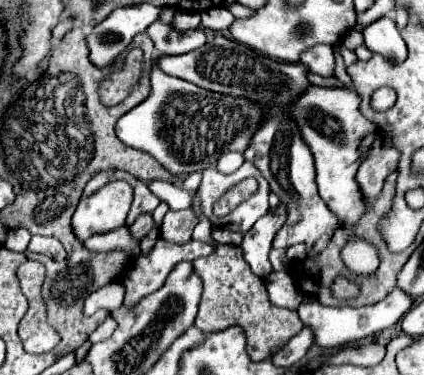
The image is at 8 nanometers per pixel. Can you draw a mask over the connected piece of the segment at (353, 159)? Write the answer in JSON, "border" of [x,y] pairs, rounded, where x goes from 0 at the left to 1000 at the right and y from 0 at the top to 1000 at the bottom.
{"border":[[[724,232],[672,296],[686,301],[715,376],[729,387],[743,424],[743,488],[757,531],[771,552],[800,573],[804,600],[833,600],[856,568],[861,541],[847,515],[847,493],[837,483],[837,461],[851,440],[851,419],[842,408],[847,376],[884,349],[884,333],[866,323],[847,301],[847,253],[823,232]]]}

